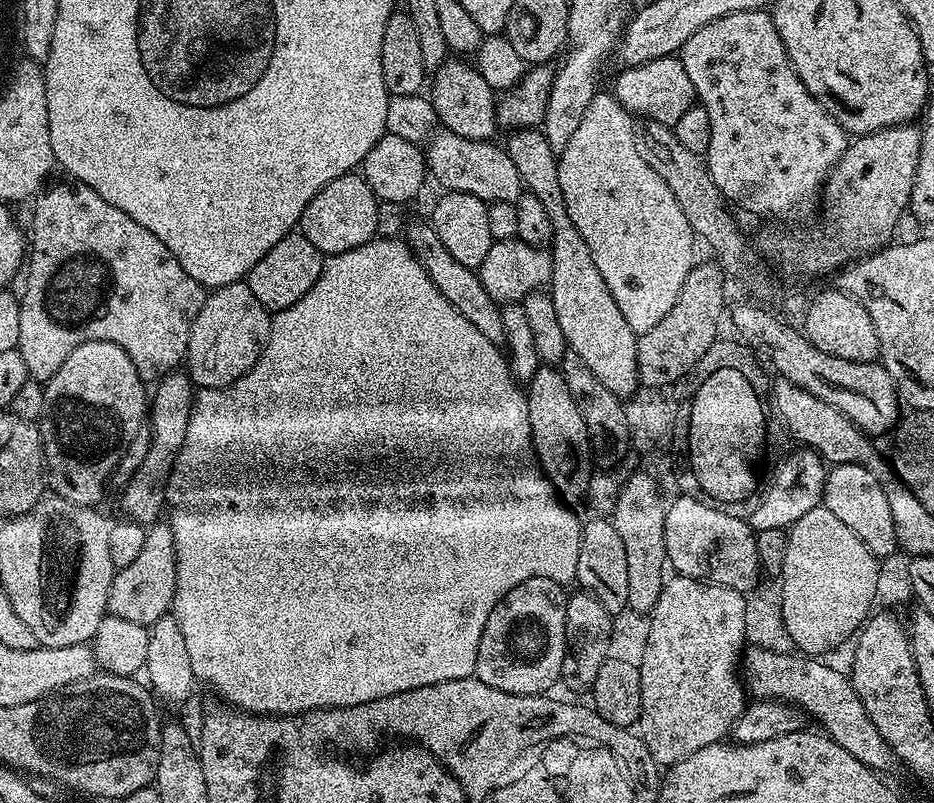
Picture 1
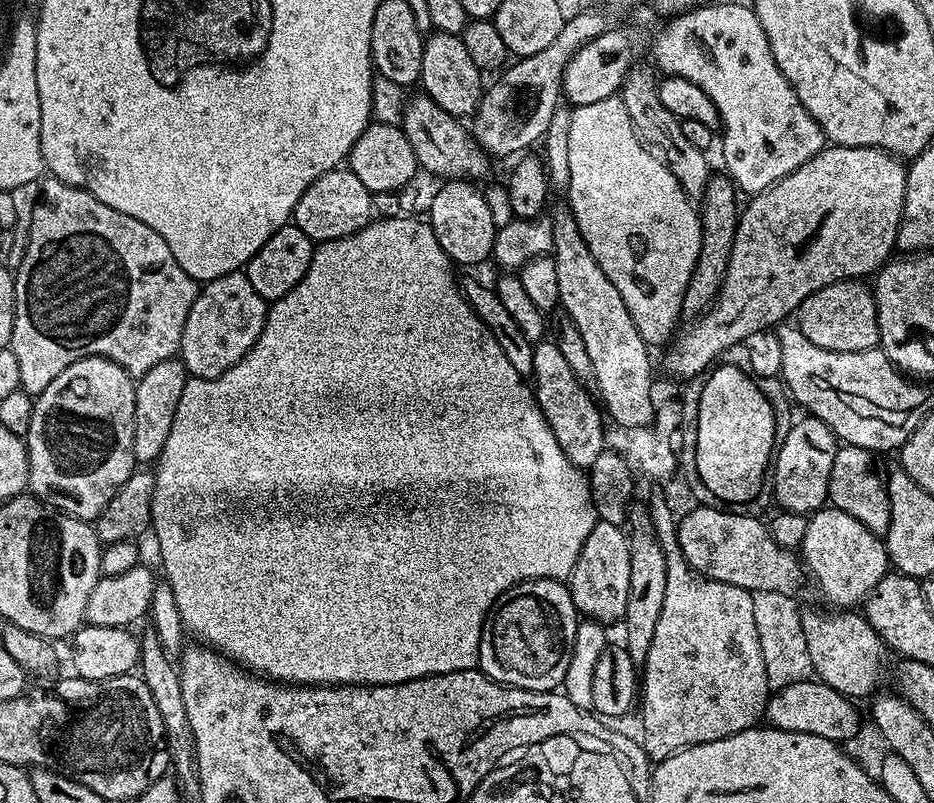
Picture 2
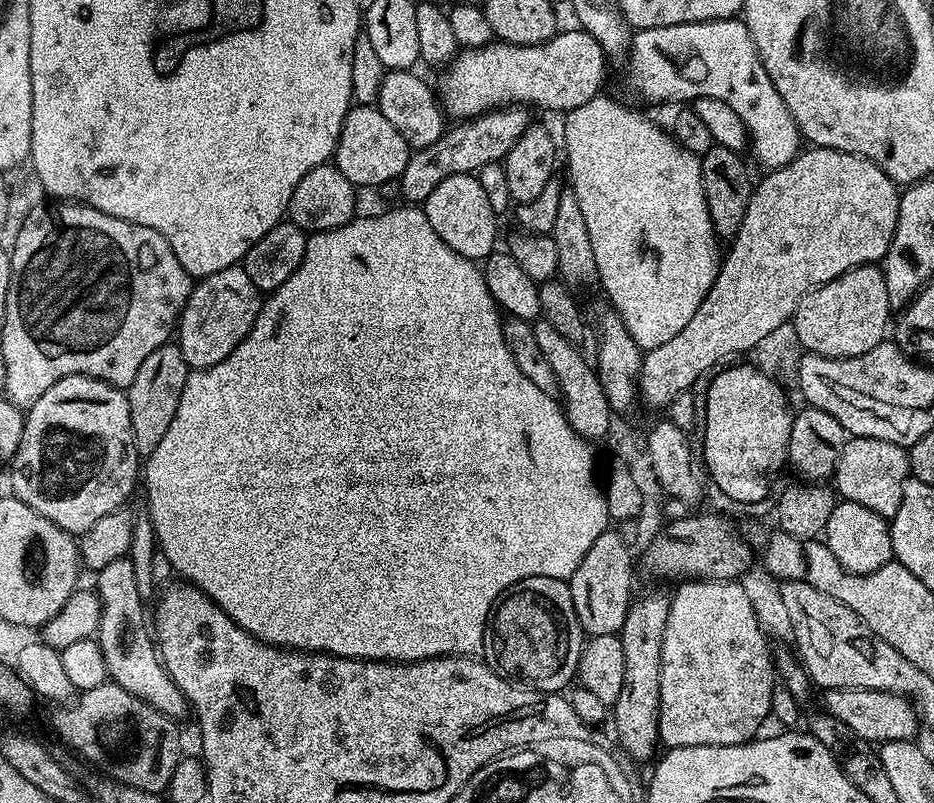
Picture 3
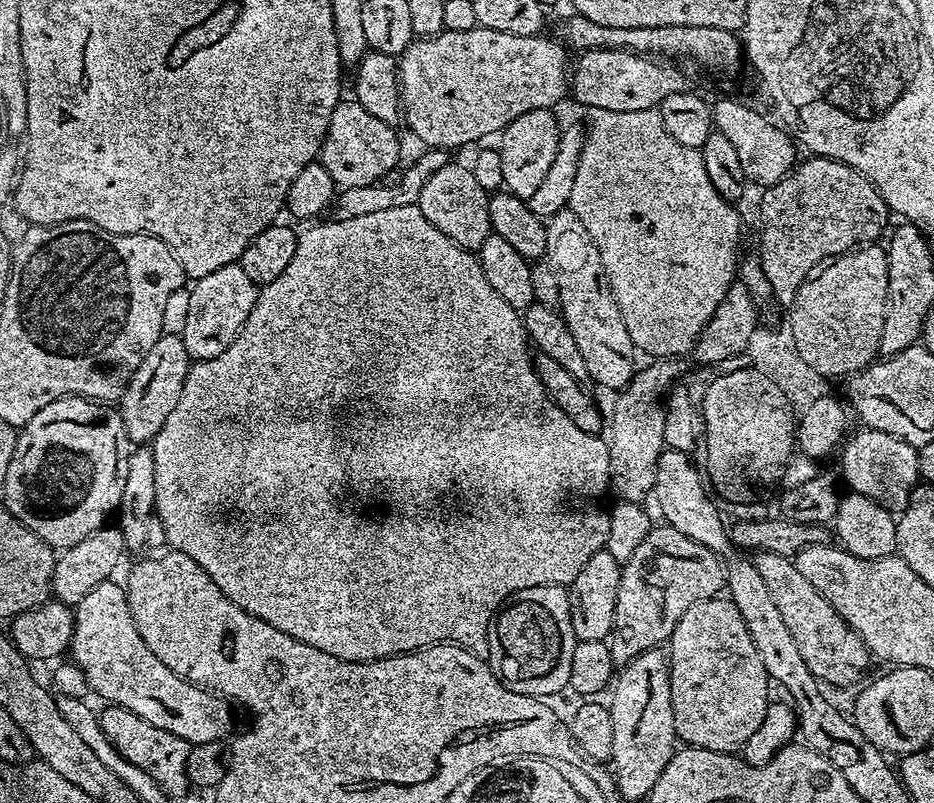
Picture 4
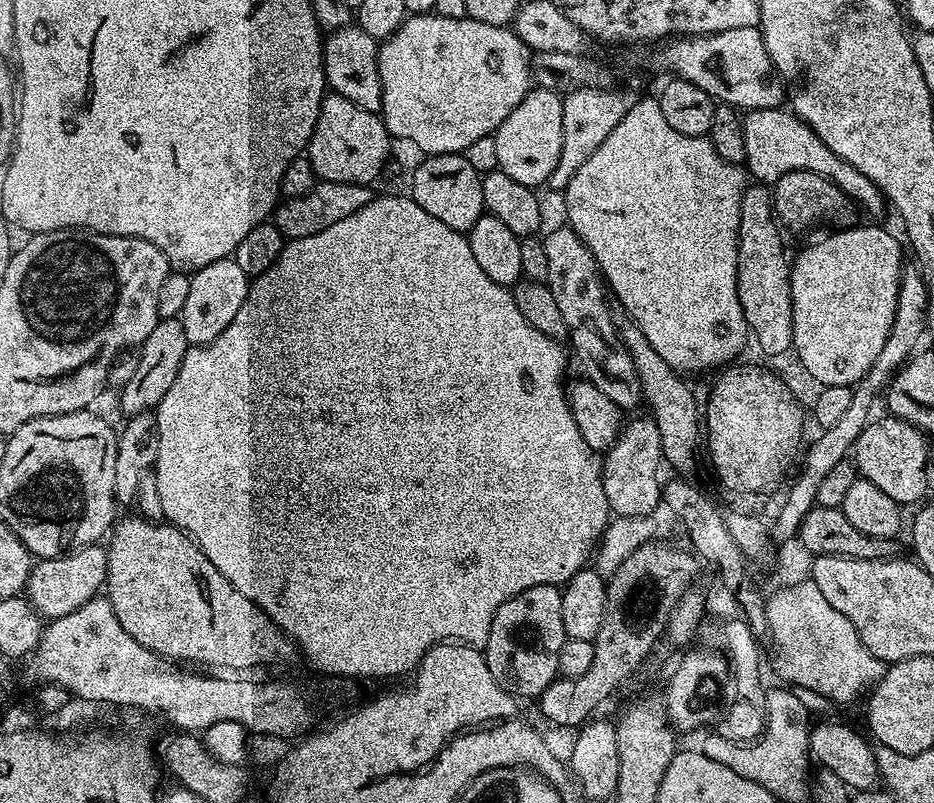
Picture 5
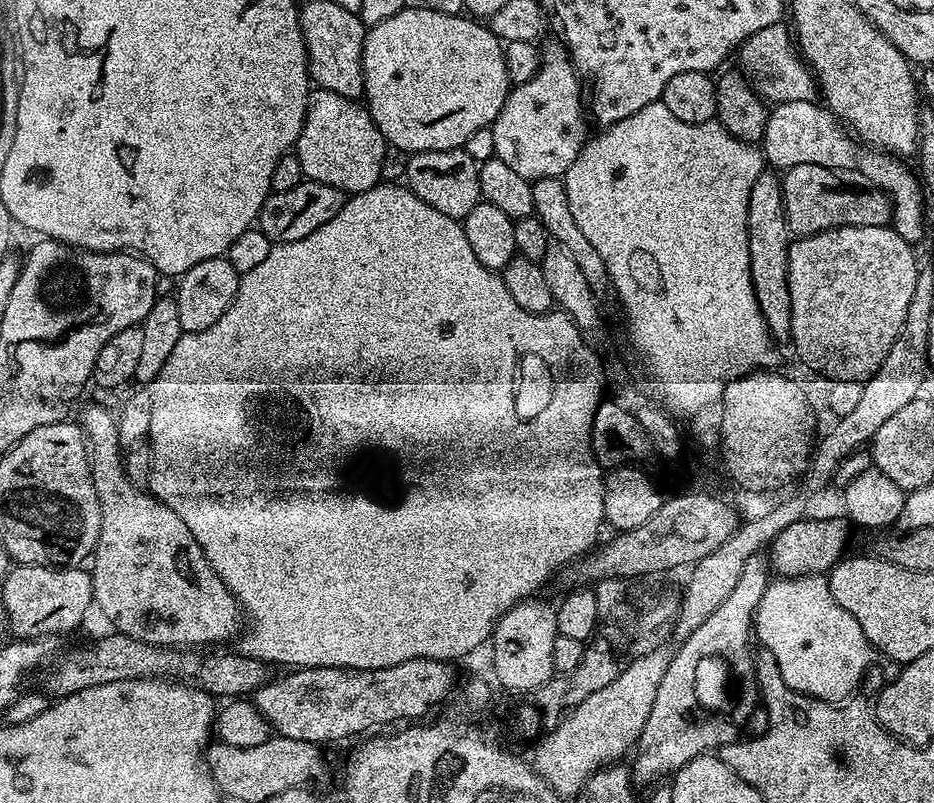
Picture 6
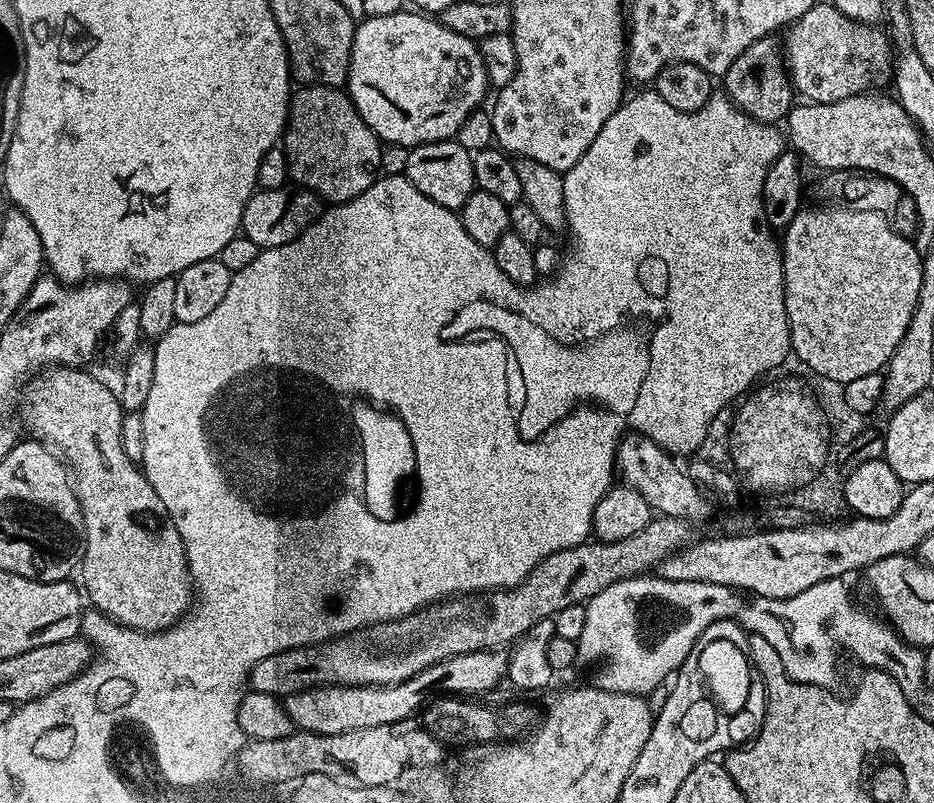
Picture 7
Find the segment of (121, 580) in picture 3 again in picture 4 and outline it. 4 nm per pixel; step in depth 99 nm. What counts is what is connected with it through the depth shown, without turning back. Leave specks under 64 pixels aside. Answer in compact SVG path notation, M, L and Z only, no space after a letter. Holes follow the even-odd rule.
M104 580L75 604L71 663L86 674L89 689L97 692L104 702L122 706L152 726L178 734L189 746L223 741L223 736L232 728L233 705L225 697L192 684L180 673L170 670L142 642L142 634L138 634L138 626L130 618L127 591L114 581Z

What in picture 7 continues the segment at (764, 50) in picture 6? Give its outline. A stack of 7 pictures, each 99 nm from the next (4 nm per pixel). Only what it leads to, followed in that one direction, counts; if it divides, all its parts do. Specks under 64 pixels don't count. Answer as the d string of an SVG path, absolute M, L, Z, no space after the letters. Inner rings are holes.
M817 2L802 18L789 24L783 33L782 55L788 79L797 97L813 104L842 102L842 98L867 93L872 83L880 84L894 72L894 44L883 27L846 18L831 2Z

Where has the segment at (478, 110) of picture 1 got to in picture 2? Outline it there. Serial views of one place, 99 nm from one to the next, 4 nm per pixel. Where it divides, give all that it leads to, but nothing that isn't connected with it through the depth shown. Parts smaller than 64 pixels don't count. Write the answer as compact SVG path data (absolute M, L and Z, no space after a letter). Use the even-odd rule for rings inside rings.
M433 31L425 39L418 84L419 87L424 87L421 88L423 95L438 102L438 106L442 106L446 114L457 118L475 117L482 95L480 76L482 77L482 70L474 66L474 61L470 59L470 53L466 51L466 46L460 36Z

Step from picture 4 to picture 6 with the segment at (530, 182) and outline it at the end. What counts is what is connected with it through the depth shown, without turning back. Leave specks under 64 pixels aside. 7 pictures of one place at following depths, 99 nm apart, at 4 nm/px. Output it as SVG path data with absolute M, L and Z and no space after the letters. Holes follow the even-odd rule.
M560 42L548 49L545 47L534 78L509 91L498 118L492 123L495 159L506 162L506 166L530 182L551 176L563 177L583 150L589 135L584 125L586 96L580 93L580 83L581 77L572 64L567 47Z

